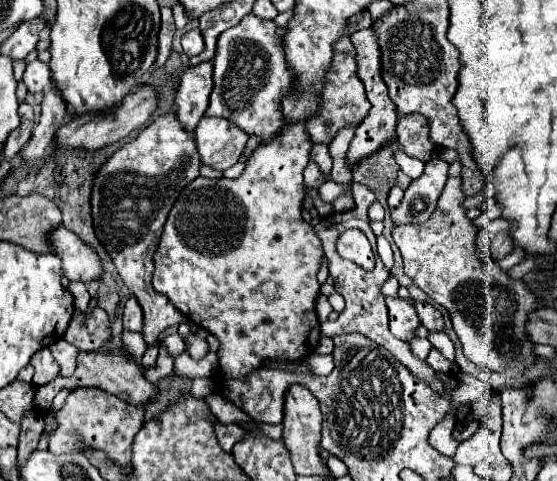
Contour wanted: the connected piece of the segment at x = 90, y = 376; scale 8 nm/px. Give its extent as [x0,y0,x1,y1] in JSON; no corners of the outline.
[37,351,155,411]

